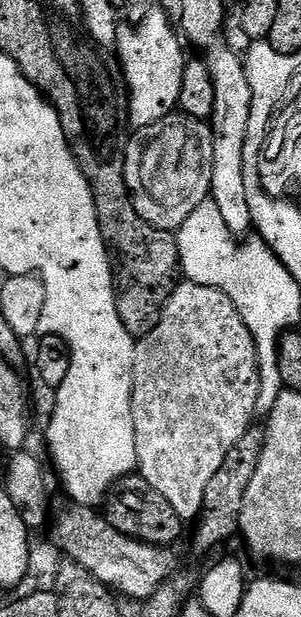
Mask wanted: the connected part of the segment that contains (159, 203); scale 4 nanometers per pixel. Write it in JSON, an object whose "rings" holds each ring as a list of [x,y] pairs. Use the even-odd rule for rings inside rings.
{"rings":[[[172,114],[132,131],[125,154],[125,182],[137,214],[141,214],[149,226],[178,233],[185,218],[211,194],[213,134],[210,123]]]}

